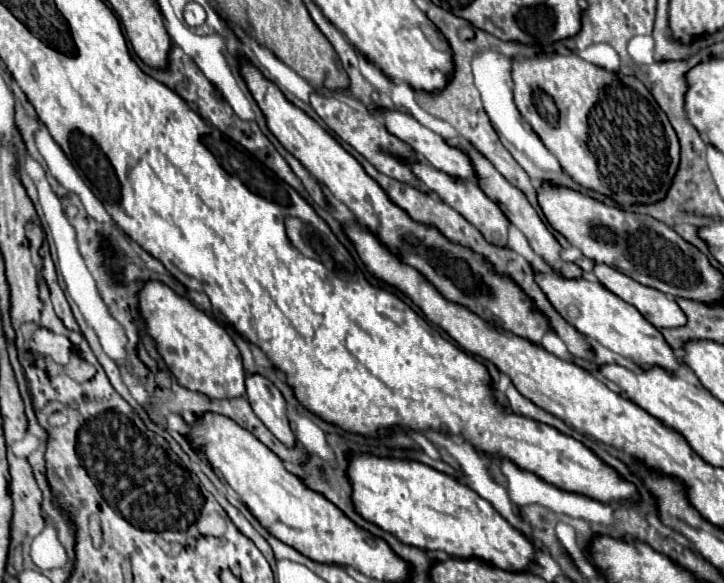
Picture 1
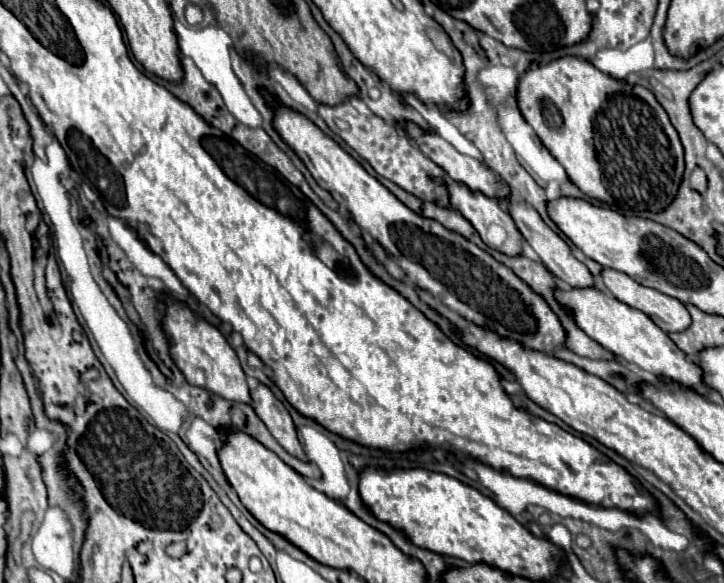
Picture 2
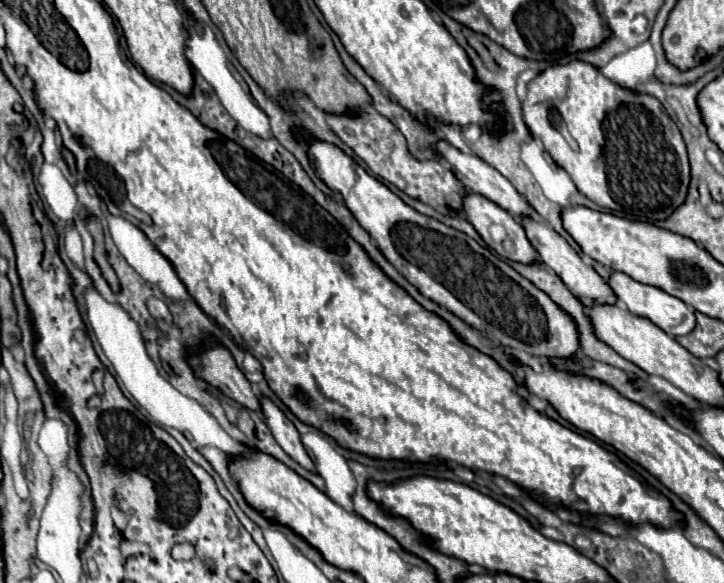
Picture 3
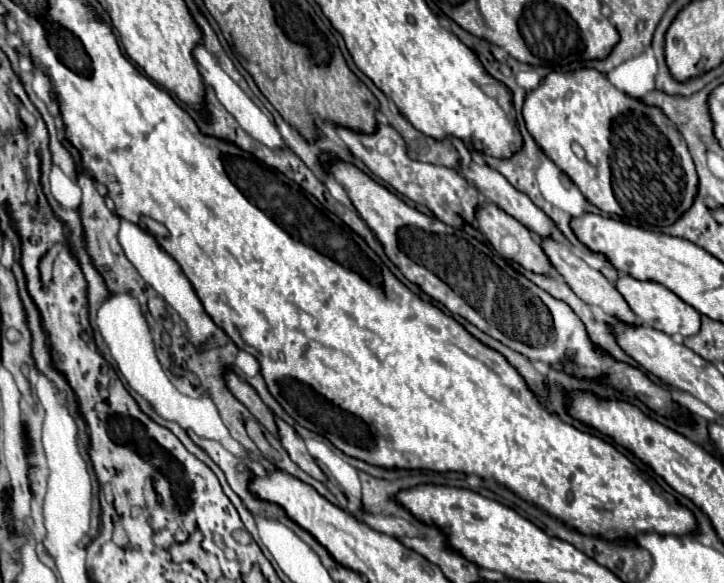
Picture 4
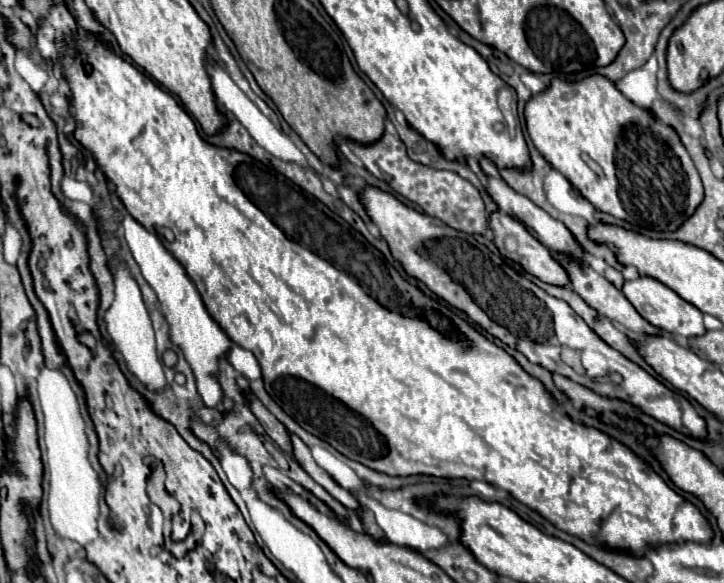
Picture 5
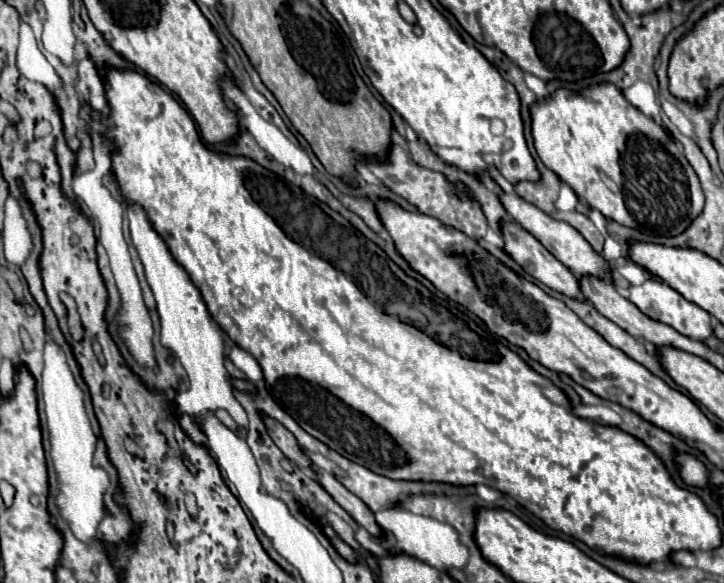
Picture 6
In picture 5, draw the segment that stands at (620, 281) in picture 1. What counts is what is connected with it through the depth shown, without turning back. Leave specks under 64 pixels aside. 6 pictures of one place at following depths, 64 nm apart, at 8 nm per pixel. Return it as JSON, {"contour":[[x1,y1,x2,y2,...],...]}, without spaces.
{"contour":[[654,278,626,280,624,286,622,286,622,294,636,308,636,312,640,316,644,316,644,320,648,320,652,326,660,328,662,332,682,334,686,338,690,338,690,336,702,336,706,332,706,328,702,324,702,312,696,306,692,306,690,302,682,300,674,290,670,290,668,286,664,286,662,282,658,282]]}

